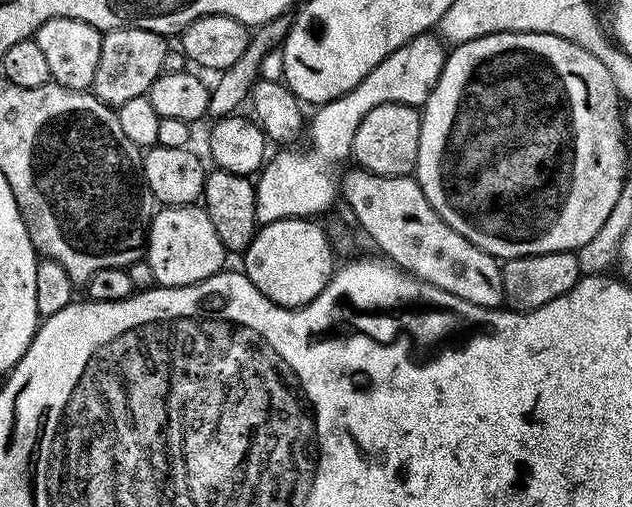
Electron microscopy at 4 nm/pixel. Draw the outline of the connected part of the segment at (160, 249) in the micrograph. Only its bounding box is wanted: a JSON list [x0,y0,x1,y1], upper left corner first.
[145,204,225,288]

